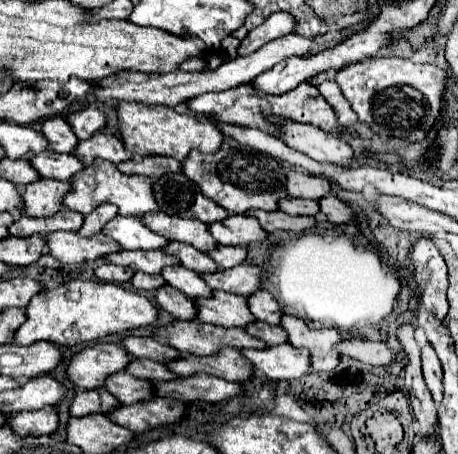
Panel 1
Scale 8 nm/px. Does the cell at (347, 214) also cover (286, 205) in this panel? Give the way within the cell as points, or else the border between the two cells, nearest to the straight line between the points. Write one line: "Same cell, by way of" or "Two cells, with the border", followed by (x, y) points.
Two cells, with the border (319, 201), (321, 215)

